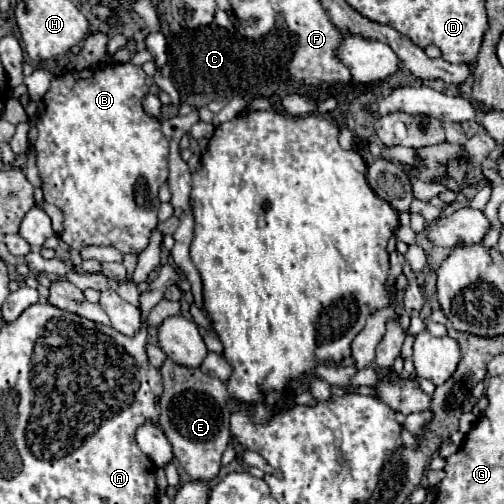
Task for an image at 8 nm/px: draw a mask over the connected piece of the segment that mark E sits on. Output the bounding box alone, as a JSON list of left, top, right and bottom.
[160,360,230,482]

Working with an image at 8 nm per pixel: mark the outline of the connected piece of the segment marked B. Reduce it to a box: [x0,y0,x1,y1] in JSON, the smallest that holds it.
[28,62,168,254]

